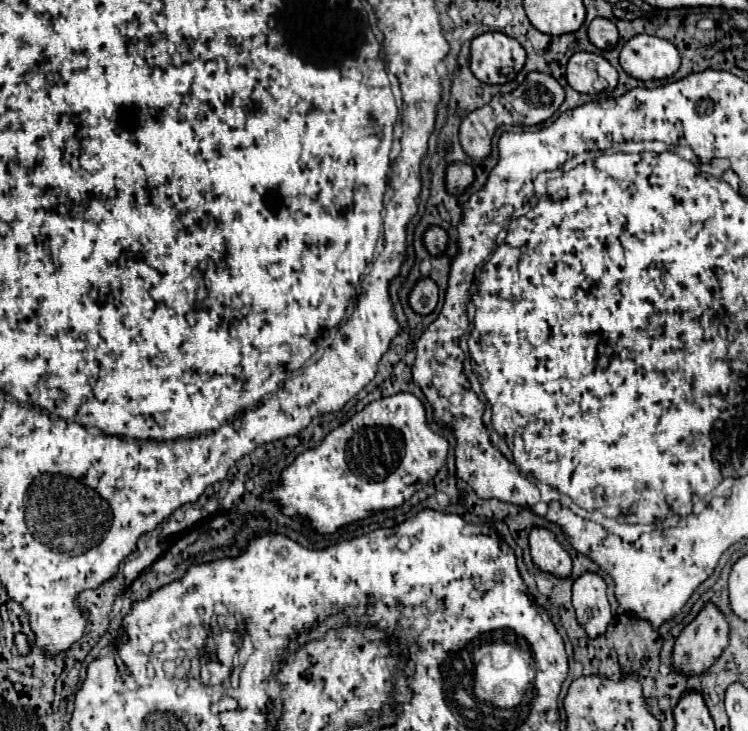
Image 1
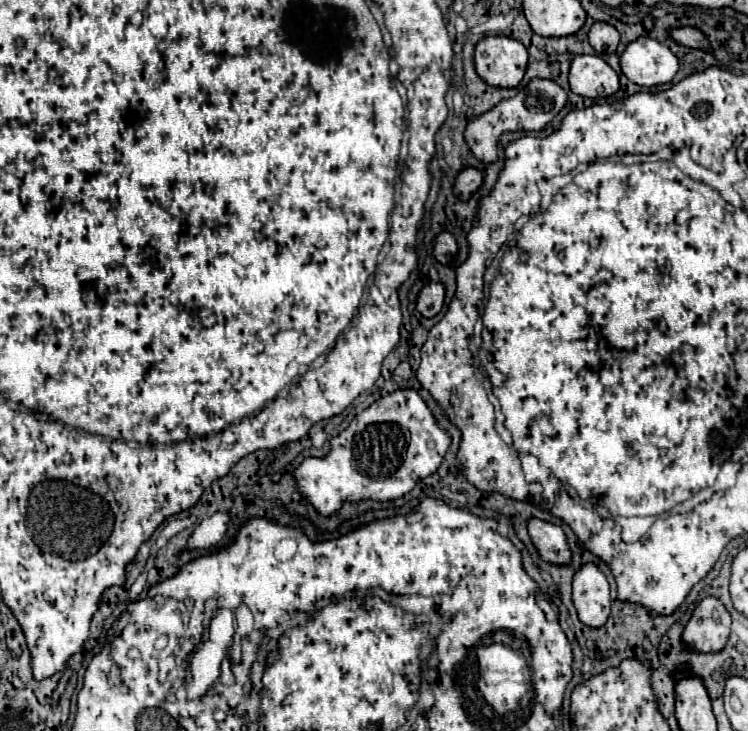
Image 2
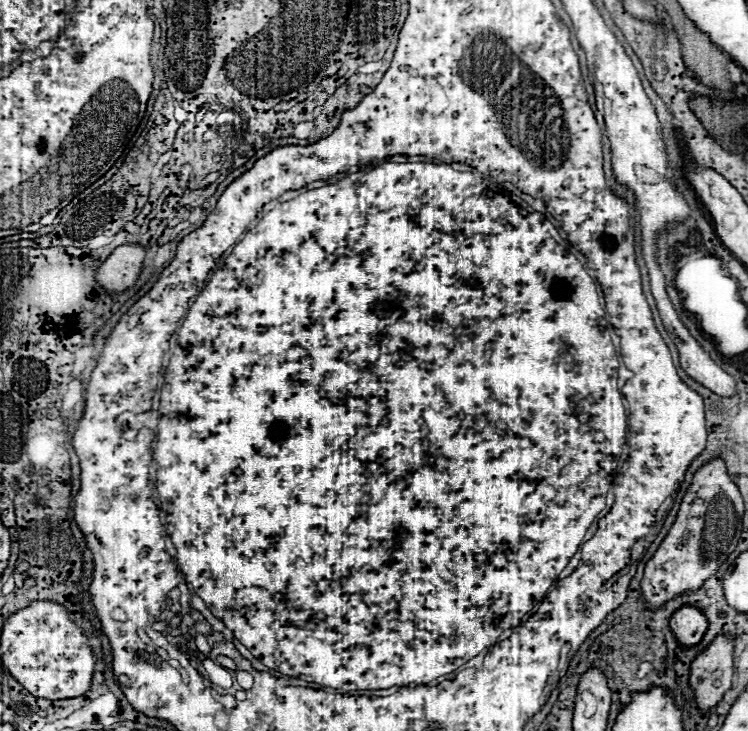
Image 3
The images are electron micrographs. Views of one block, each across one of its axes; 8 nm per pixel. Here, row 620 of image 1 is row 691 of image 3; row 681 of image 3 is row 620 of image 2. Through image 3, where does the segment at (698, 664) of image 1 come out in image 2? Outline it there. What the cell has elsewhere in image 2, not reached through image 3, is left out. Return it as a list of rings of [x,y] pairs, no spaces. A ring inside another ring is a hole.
[[[706,596],[684,628],[682,640],[698,652],[718,652],[726,646],[732,618],[716,596]]]

